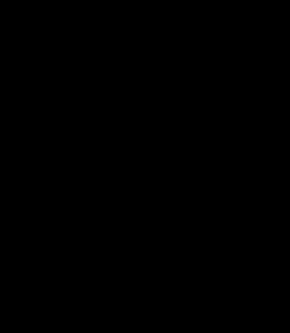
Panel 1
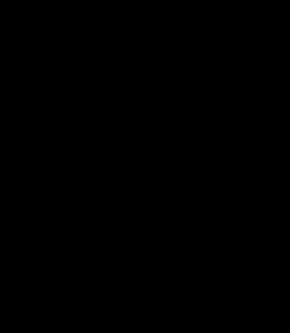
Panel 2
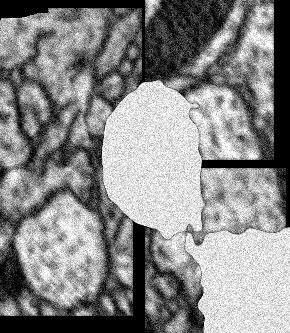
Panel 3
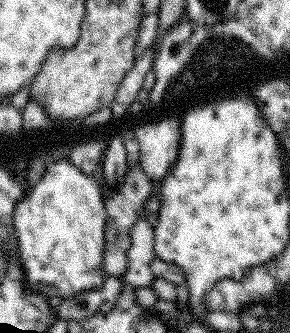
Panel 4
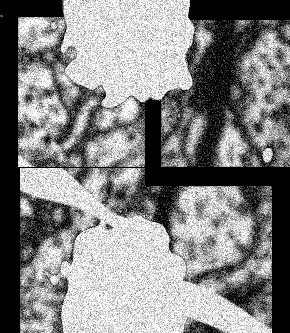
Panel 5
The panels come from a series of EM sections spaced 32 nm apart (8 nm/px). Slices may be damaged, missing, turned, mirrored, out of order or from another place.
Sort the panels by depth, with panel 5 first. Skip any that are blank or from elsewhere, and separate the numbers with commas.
5, 4, 3

